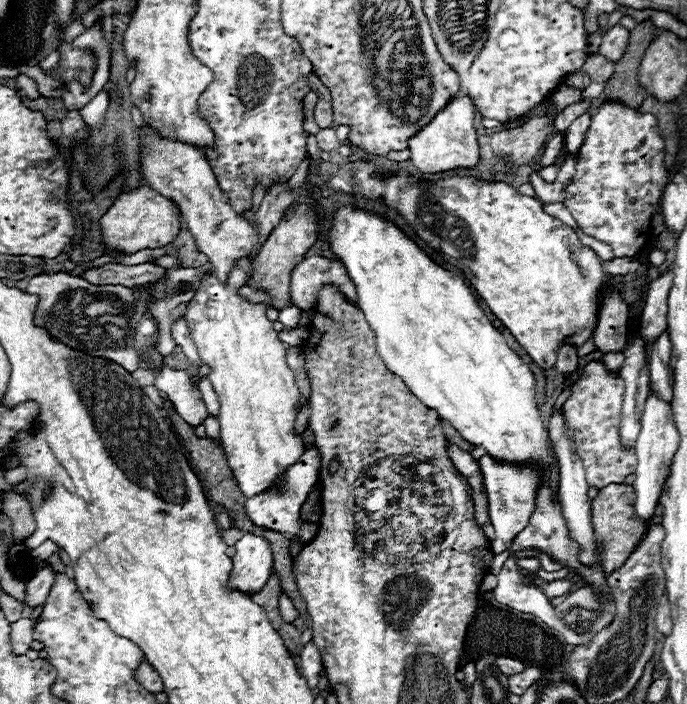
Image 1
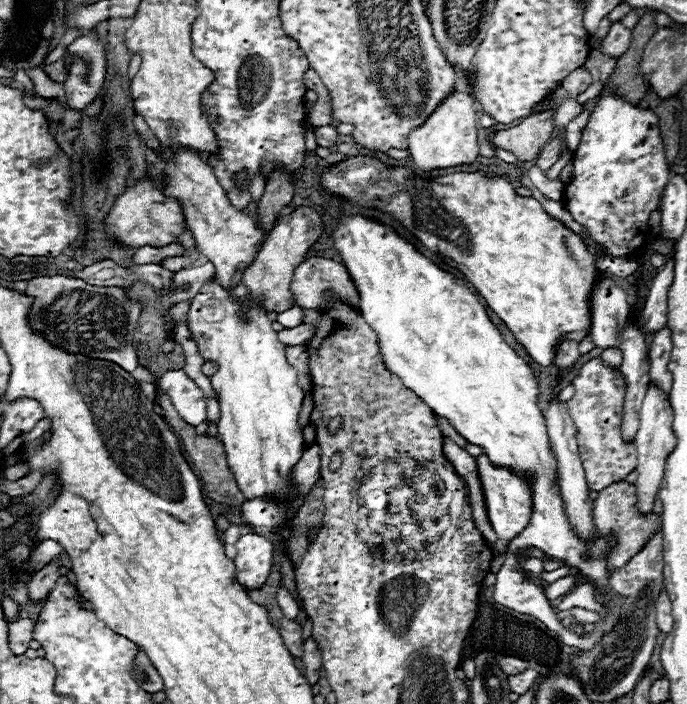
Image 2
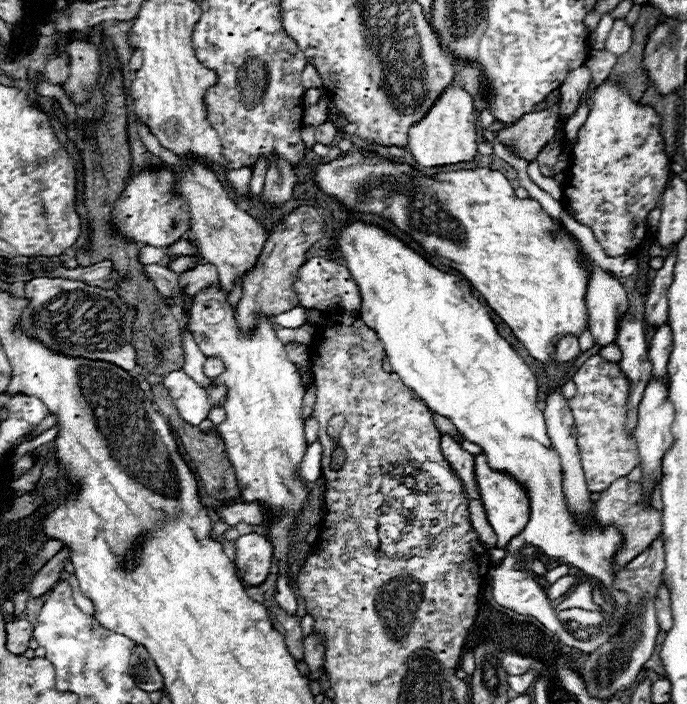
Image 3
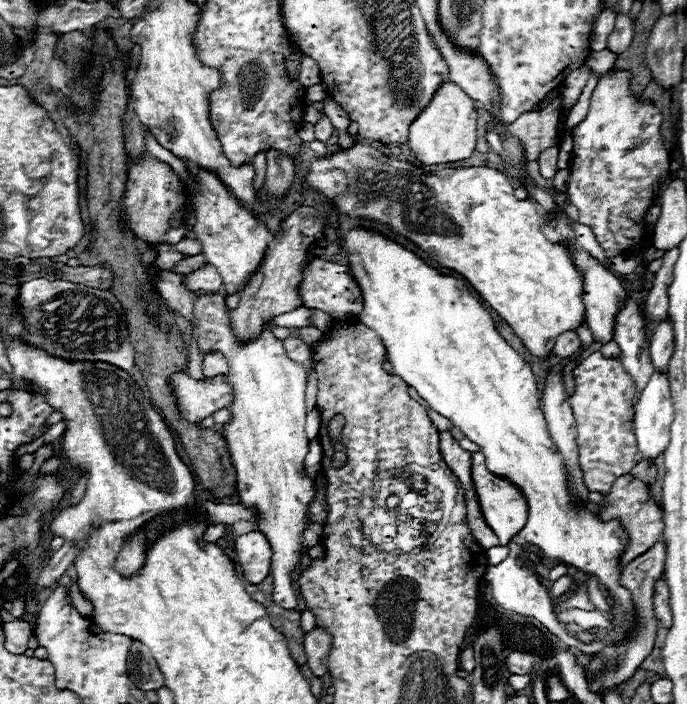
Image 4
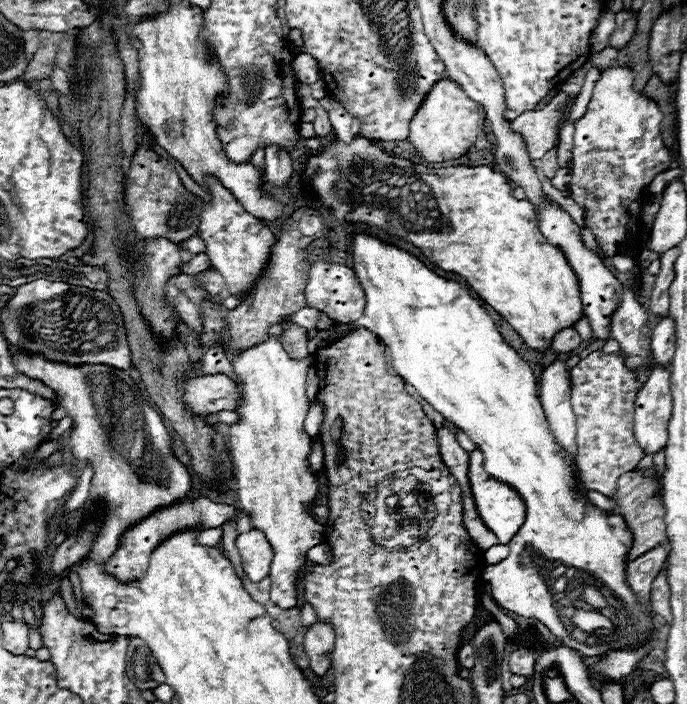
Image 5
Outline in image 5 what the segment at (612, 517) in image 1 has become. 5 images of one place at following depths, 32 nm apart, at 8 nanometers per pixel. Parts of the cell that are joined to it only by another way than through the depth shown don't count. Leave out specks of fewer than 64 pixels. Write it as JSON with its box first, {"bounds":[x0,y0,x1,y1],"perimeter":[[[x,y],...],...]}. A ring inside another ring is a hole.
{"bounds":[608,472,666,560],"perimeter":[[[626,472],[624,476],[620,476],[620,480],[616,482],[616,494],[610,496],[610,500],[616,502],[616,506],[612,510],[608,510],[610,514],[620,514],[628,526],[628,530],[632,532],[632,546],[628,550],[626,560],[636,560],[636,556],[642,556],[644,552],[652,550],[656,544],[666,544],[666,524],[664,524],[664,504],[662,498],[658,498],[654,492],[658,488],[658,480],[656,478],[648,478],[648,476],[640,476],[636,472]]]}

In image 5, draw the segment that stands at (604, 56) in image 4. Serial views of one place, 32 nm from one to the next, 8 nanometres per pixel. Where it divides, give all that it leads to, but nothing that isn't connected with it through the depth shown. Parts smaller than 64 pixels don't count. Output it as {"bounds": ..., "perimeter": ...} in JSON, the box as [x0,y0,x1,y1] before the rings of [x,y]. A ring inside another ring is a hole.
{"bounds":[590,46,618,72],"perimeter":[[[608,46],[608,48],[604,48],[602,52],[594,52],[594,54],[590,56],[590,62],[592,62],[600,72],[604,72],[606,68],[610,68],[610,66],[614,64],[616,56],[618,56],[618,52]]]}

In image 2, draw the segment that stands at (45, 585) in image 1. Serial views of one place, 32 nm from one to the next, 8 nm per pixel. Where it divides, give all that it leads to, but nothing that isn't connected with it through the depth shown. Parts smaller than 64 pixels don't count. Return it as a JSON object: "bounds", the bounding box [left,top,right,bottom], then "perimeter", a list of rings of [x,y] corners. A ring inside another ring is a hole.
{"bounds":[28,556,60,604],"perimeter":[[[56,556],[56,564],[48,564],[42,570],[38,570],[34,574],[34,578],[28,582],[28,598],[32,604],[42,602],[48,592],[54,588],[60,572],[58,572],[58,564],[60,564],[60,556]]]}

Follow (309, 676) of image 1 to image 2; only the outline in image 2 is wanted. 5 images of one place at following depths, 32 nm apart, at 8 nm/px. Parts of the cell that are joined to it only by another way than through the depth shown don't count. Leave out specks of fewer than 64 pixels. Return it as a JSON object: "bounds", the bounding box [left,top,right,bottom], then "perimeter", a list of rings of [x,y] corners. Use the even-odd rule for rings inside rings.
{"bounds":[302,638,322,686],"perimeter":[[[310,638],[304,642],[304,652],[302,652],[302,664],[304,664],[304,678],[314,686],[322,674],[322,652],[316,646],[316,642]]]}

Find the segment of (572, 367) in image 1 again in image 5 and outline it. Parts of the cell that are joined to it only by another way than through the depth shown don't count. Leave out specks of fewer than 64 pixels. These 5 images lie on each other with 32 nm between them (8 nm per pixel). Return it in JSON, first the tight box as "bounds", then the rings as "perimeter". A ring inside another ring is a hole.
{"bounds":[552,328,582,354],"perimeter":[[[566,328],[566,330],[558,332],[558,336],[552,342],[552,348],[558,354],[570,354],[570,352],[574,352],[580,346],[580,342],[582,340],[580,340],[578,332],[574,328]]]}

